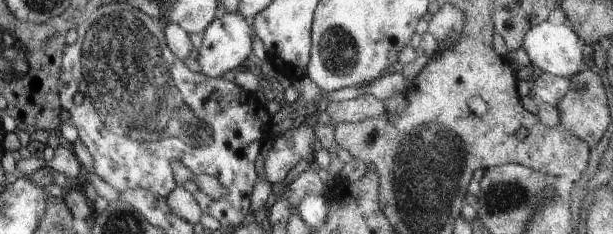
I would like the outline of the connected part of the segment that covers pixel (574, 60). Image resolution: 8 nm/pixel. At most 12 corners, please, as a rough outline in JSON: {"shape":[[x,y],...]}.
{"shape":[[548,21],[524,35],[531,66],[569,79],[583,70],[576,32]]}

